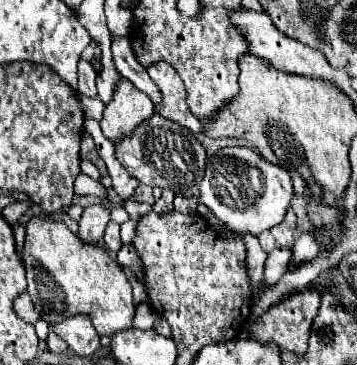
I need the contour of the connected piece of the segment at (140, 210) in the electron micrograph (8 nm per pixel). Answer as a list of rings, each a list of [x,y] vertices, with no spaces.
[[[127,200],[127,202],[123,202],[121,206],[129,212],[131,220],[137,220],[137,222],[139,222],[145,214],[149,214],[149,212],[153,210],[153,204],[147,204],[147,202],[137,202],[137,200]]]

